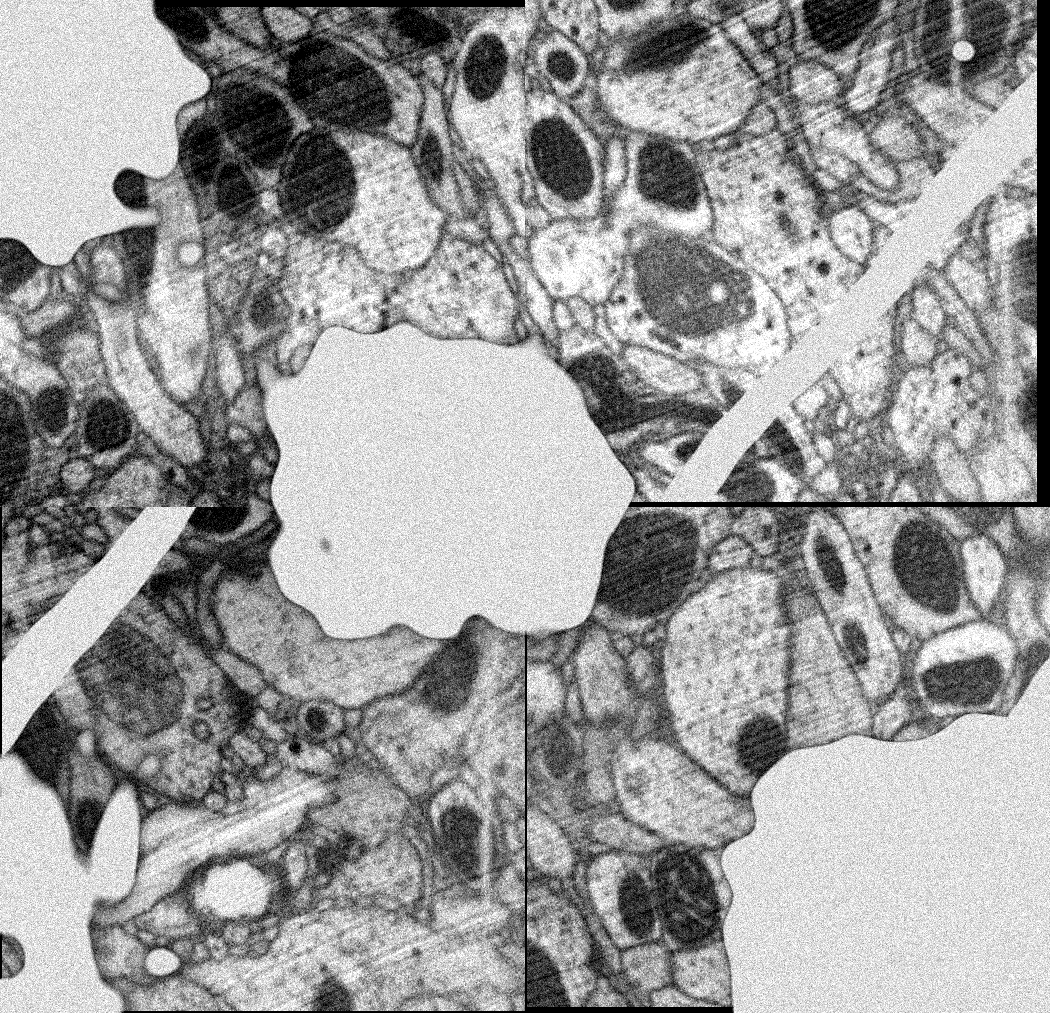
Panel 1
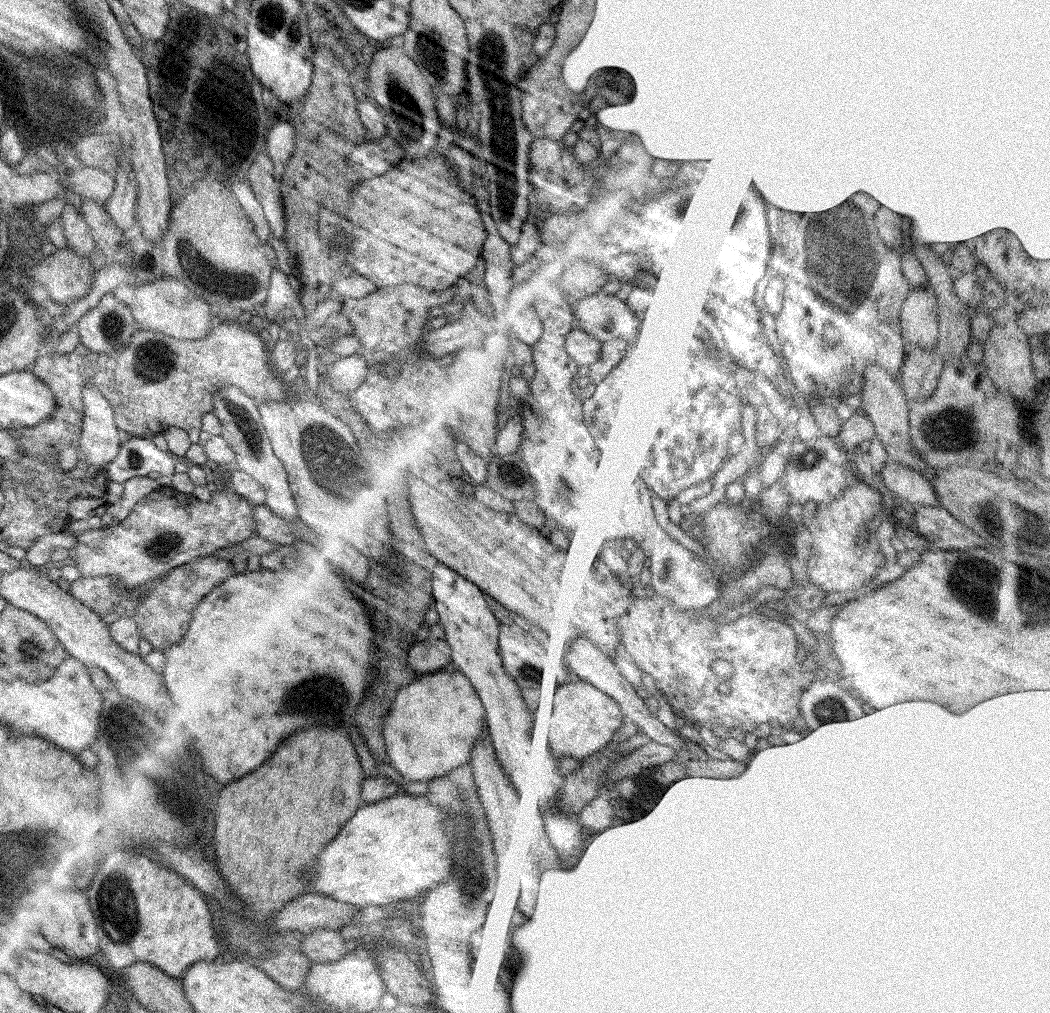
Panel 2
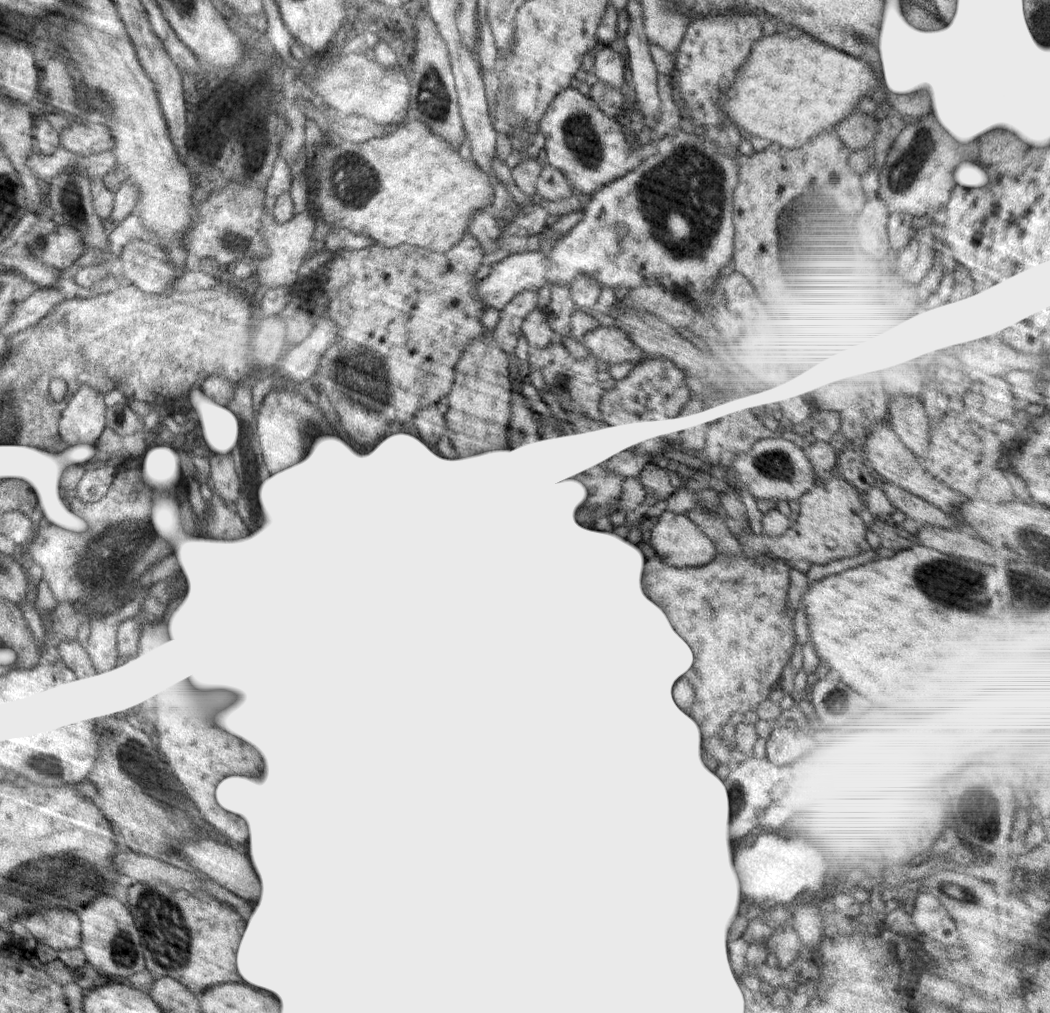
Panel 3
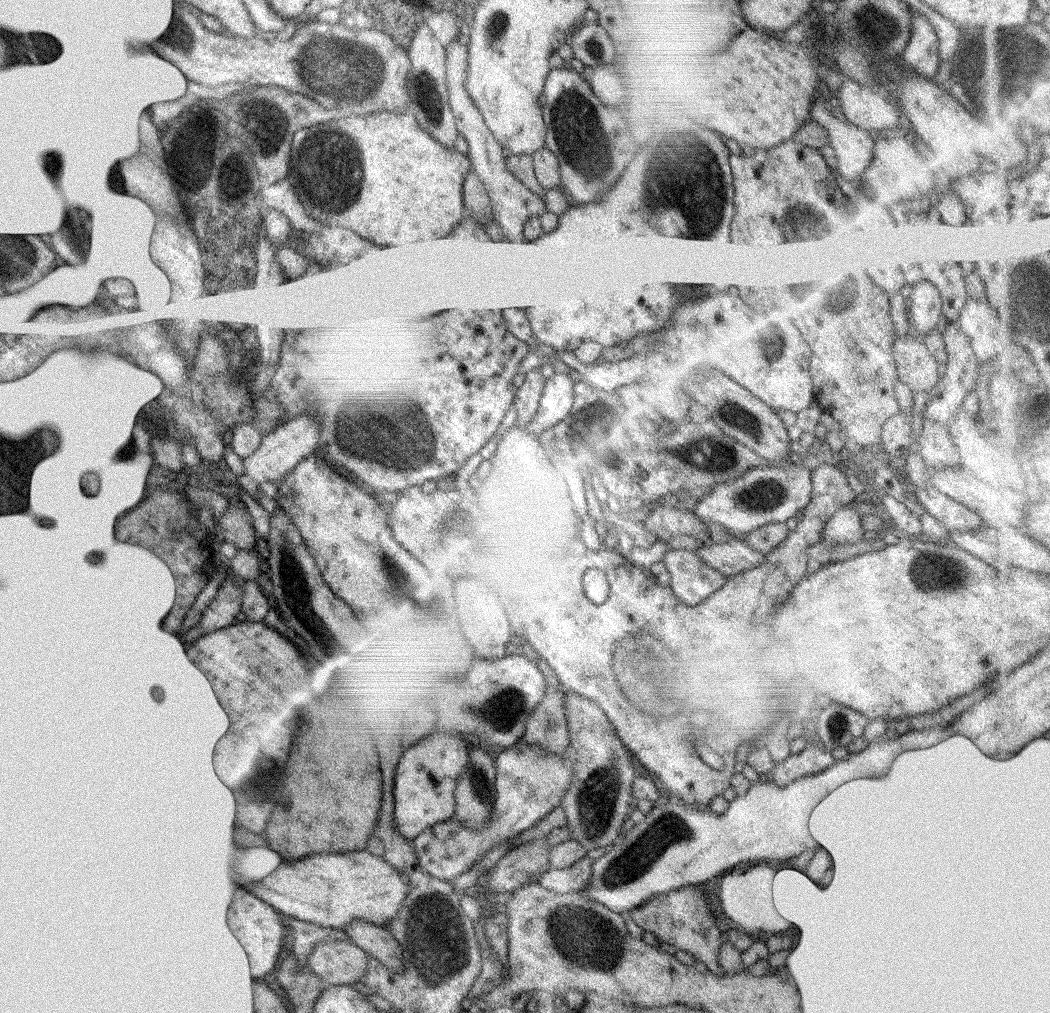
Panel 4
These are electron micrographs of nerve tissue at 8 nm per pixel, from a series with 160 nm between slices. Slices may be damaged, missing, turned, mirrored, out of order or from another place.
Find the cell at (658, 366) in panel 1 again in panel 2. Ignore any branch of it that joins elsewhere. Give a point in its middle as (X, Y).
(584, 349)

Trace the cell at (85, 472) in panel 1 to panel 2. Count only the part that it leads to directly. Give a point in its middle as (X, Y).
(100, 442)

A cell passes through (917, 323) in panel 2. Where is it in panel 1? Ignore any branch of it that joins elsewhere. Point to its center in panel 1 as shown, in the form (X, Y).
(920, 348)

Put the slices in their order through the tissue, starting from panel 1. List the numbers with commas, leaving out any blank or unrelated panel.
1, 4, 3, 2

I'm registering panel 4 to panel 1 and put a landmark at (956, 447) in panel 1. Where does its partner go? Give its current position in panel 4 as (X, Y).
(952, 461)

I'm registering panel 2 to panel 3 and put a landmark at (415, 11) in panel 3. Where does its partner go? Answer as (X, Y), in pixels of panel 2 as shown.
(393, 53)

